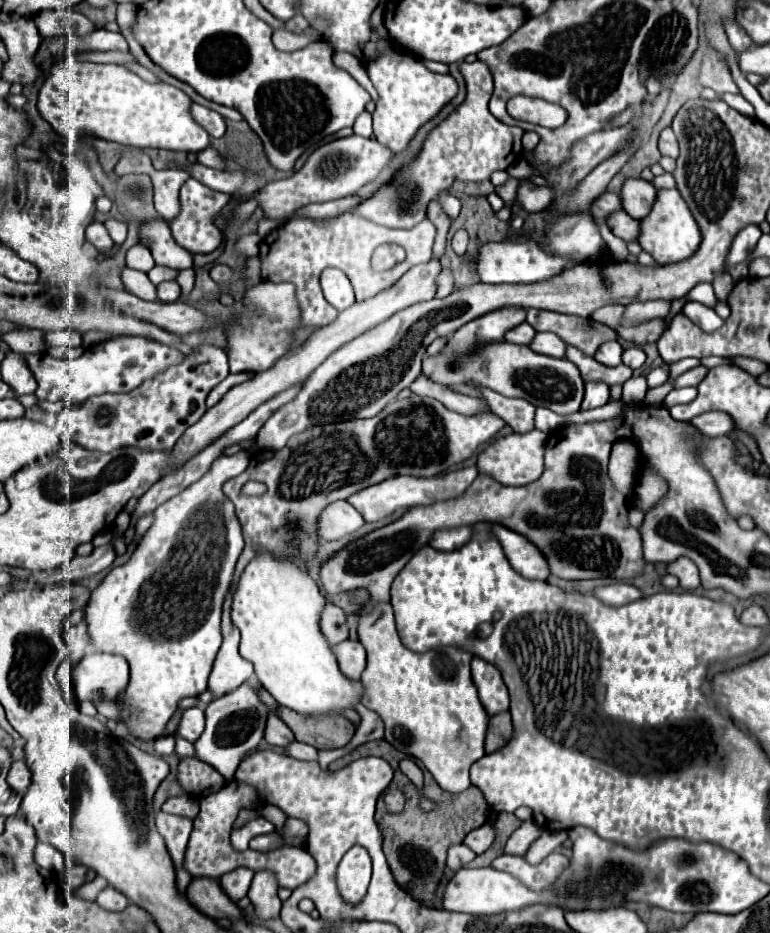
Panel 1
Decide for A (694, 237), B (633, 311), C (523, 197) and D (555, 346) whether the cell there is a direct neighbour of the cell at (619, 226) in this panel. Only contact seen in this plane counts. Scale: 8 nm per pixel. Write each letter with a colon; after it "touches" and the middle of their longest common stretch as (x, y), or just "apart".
A: touches (639, 229)
B: apart
C: apart
D: apart

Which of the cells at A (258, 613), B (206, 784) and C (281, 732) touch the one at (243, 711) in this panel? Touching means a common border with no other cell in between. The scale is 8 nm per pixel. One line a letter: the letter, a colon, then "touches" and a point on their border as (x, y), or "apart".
A: touches (258, 680)
B: touches (212, 767)
C: touches (265, 725)

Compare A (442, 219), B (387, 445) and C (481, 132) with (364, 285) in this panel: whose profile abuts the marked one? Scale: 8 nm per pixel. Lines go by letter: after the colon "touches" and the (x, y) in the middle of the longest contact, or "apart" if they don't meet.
A: touches (434, 225)
B: apart
C: touches (383, 225)

